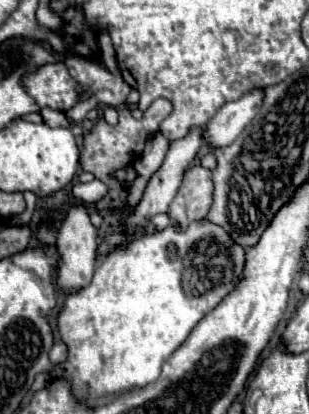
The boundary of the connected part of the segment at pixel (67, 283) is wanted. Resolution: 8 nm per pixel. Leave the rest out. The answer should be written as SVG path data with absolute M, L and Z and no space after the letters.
M75 204L69 208L57 236L57 250L59 250L59 270L57 270L57 282L65 292L75 292L83 286L87 286L93 278L95 262L97 262L97 244L99 244L99 234L97 228L91 224L87 208L83 204Z

